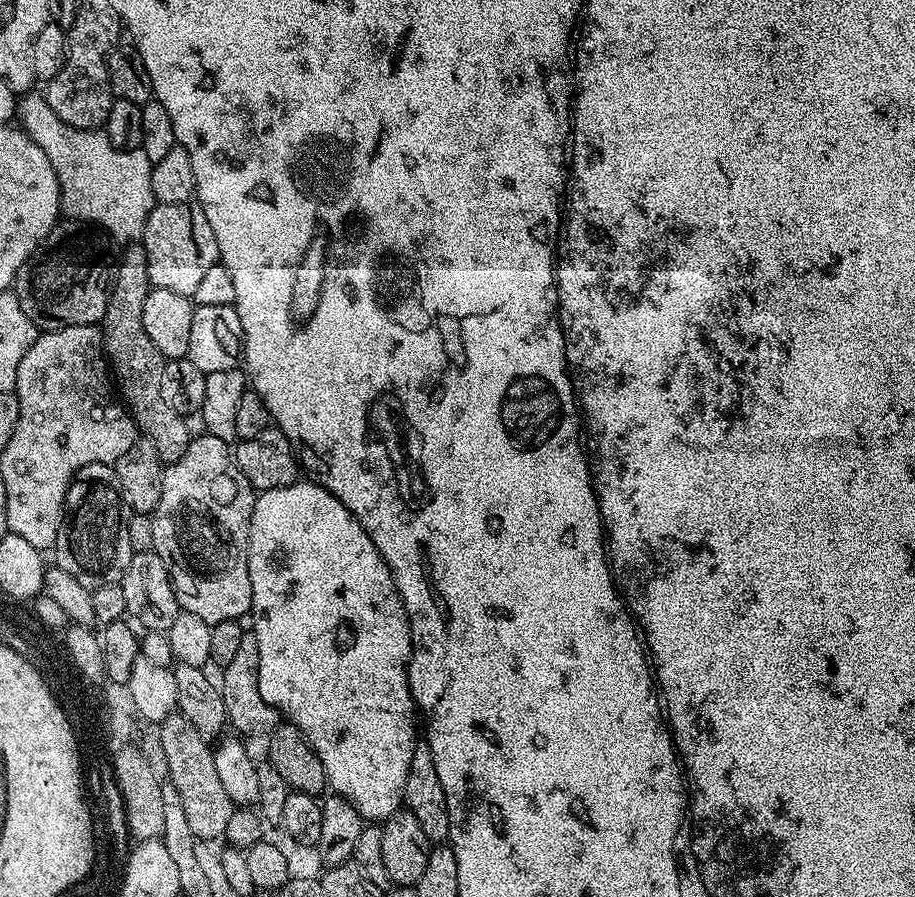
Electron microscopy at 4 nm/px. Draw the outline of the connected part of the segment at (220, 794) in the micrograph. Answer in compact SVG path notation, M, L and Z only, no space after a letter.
M177 710L171 712L158 726L160 732L160 752L164 755L164 764L168 767L168 776L171 787L180 795L180 805L186 810L186 818L190 822L190 830L194 830L197 841L216 842L223 837L226 825L230 823L230 814L234 807L230 794L222 787L218 778L218 769L214 767L214 748L211 743L198 730L194 730L194 722L186 718L184 713Z

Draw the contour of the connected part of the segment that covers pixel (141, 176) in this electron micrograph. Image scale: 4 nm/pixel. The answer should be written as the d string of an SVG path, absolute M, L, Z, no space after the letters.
M24 94L18 100L18 124L30 139L42 148L46 154L46 158L50 158L50 166L54 168L54 174L58 178L58 186L60 187L60 207L63 215L69 220L79 220L85 224L91 224L105 232L112 237L113 241L121 242L136 242L143 237L144 227L146 226L146 218L152 213L153 208L156 207L156 199L154 198L154 190L150 186L150 178L152 177L152 163L150 158L146 158L146 154L138 148L131 148L130 150L122 150L115 148L110 142L107 132L103 130L93 130L90 128L75 128L66 122L62 122L62 118L58 118L58 114L54 114L54 110L50 110L50 106L44 101L43 95Z

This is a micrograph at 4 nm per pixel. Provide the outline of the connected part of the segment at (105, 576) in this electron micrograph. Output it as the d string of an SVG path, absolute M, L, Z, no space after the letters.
M111 464L82 466L82 470L72 475L64 499L64 524L56 539L55 563L91 590L120 583L132 554L122 482L118 482L115 467Z

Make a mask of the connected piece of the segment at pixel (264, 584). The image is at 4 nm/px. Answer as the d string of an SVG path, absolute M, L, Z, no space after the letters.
M297 482L279 488L278 490L266 490L259 493L254 502L254 510L250 518L250 534L248 535L248 569L250 570L250 586L252 587L252 613L254 614L254 628L256 637L258 638L258 658L260 665L258 666L258 690L262 690L262 698L266 698L266 702L270 706L274 706L276 711L287 723L293 724L298 730L302 730L302 734L306 738L306 742L310 742L310 746L314 750L314 754L318 754L318 762L322 762L322 770L326 770L326 778L328 779L328 788L335 795L346 797L354 806L354 810L358 810L358 814L363 816L368 822L383 822L388 816L394 814L402 808L404 802L404 787L406 786L406 774L410 774L410 758L414 758L414 750L418 743L416 737L416 724L418 728L418 709L416 703L412 701L412 691L408 685L408 660L412 656L412 631L408 625L408 614L404 609L404 603L400 597L400 592L396 589L396 583L392 577L392 569L388 563L382 558L382 554L378 554L376 544L370 542L370 534L366 534L366 530L362 530L360 520L354 518L354 514L350 514L350 510L346 510L346 506L342 506L342 502L338 502L338 498L334 498L334 494L330 494L330 490L326 490L322 485L315 482Z

